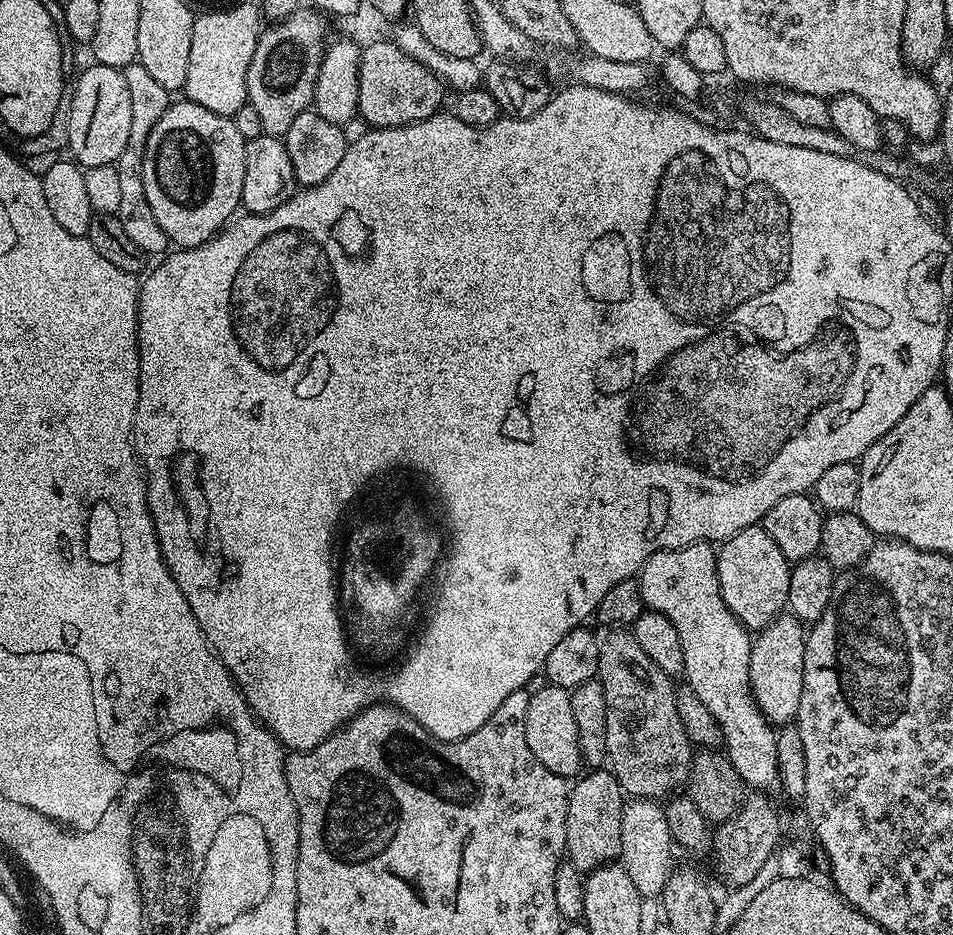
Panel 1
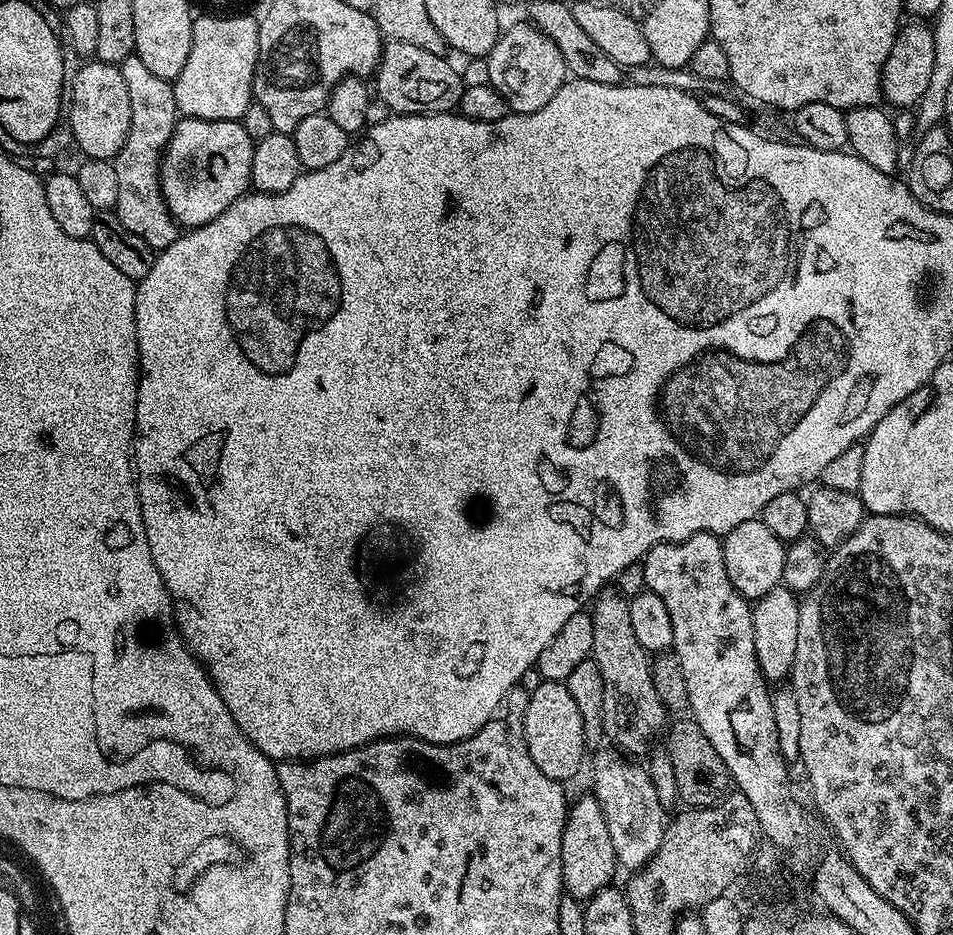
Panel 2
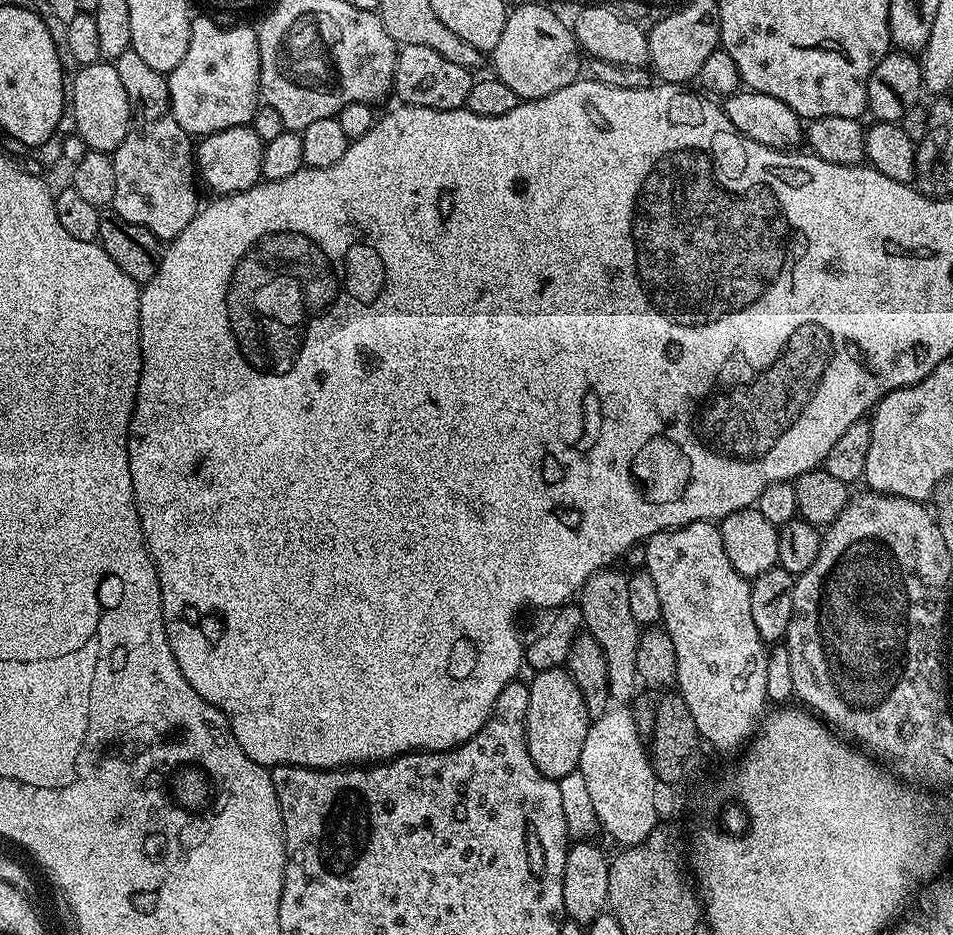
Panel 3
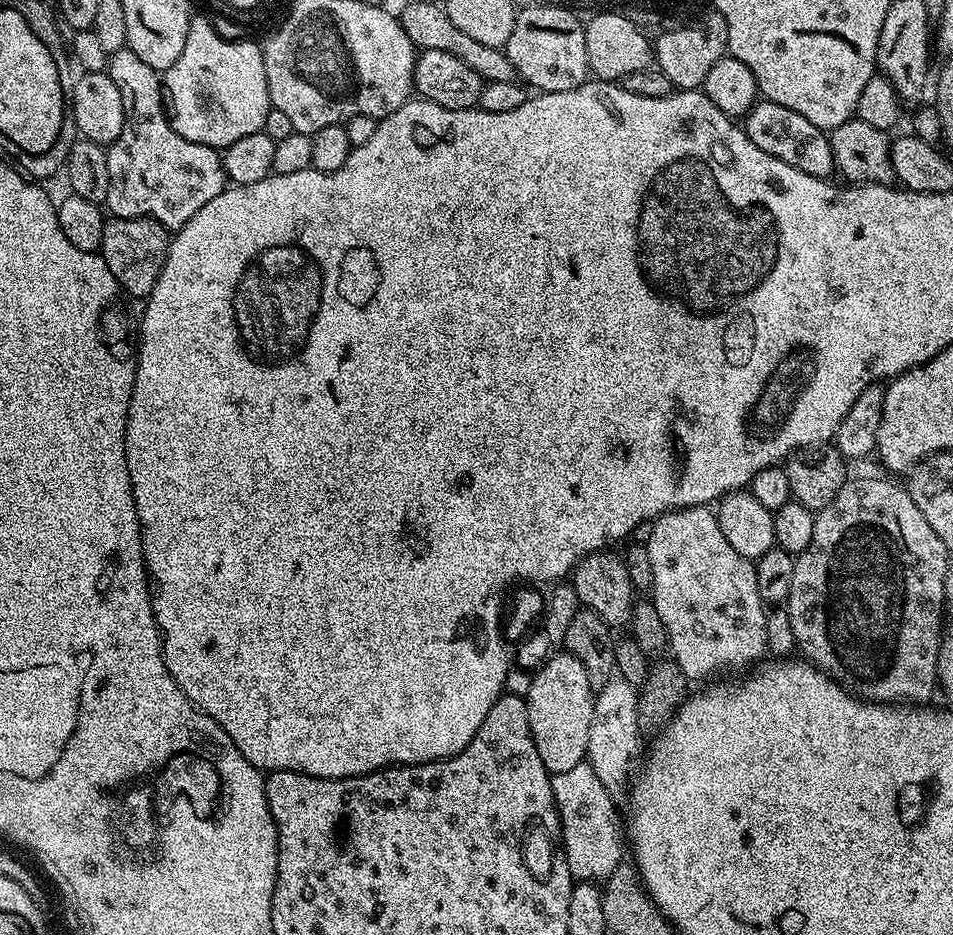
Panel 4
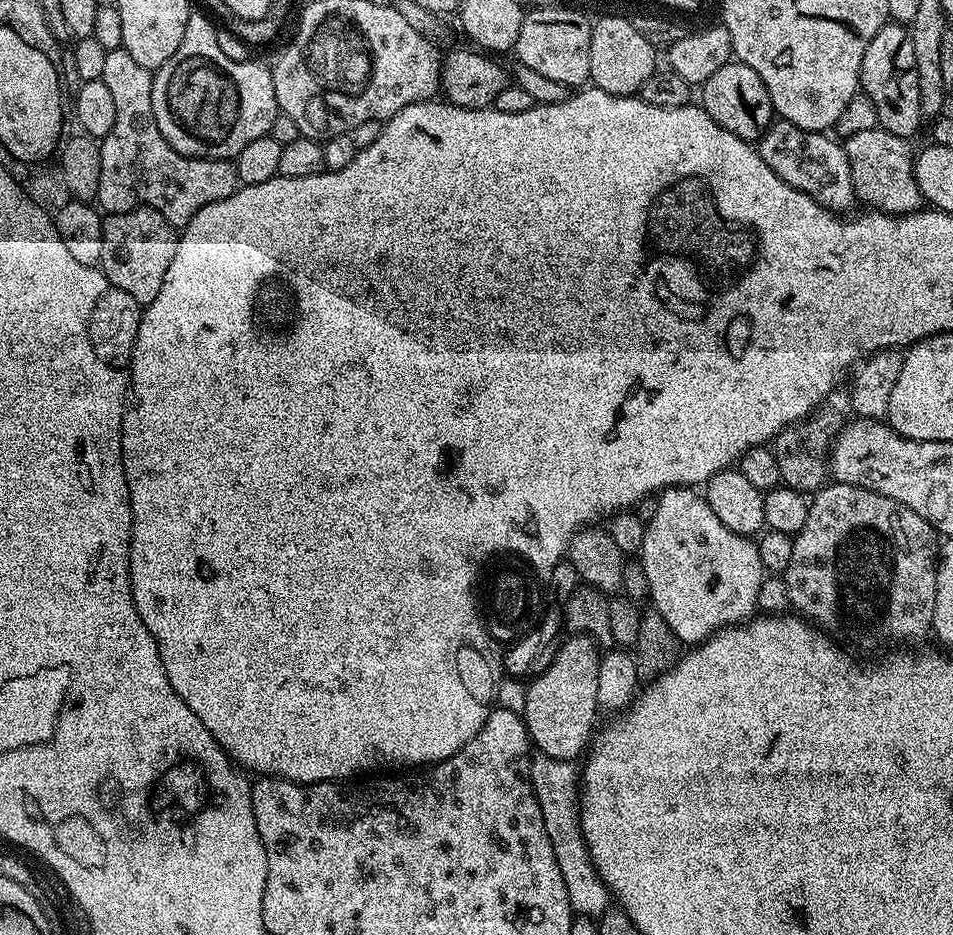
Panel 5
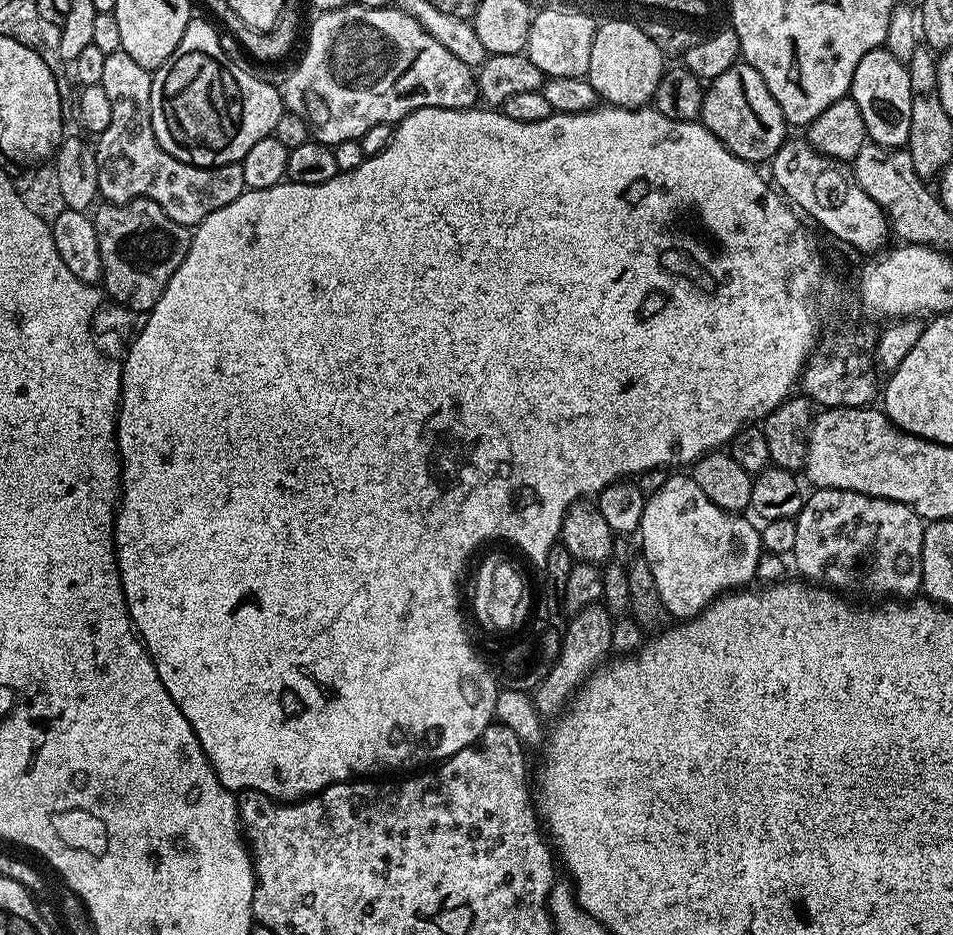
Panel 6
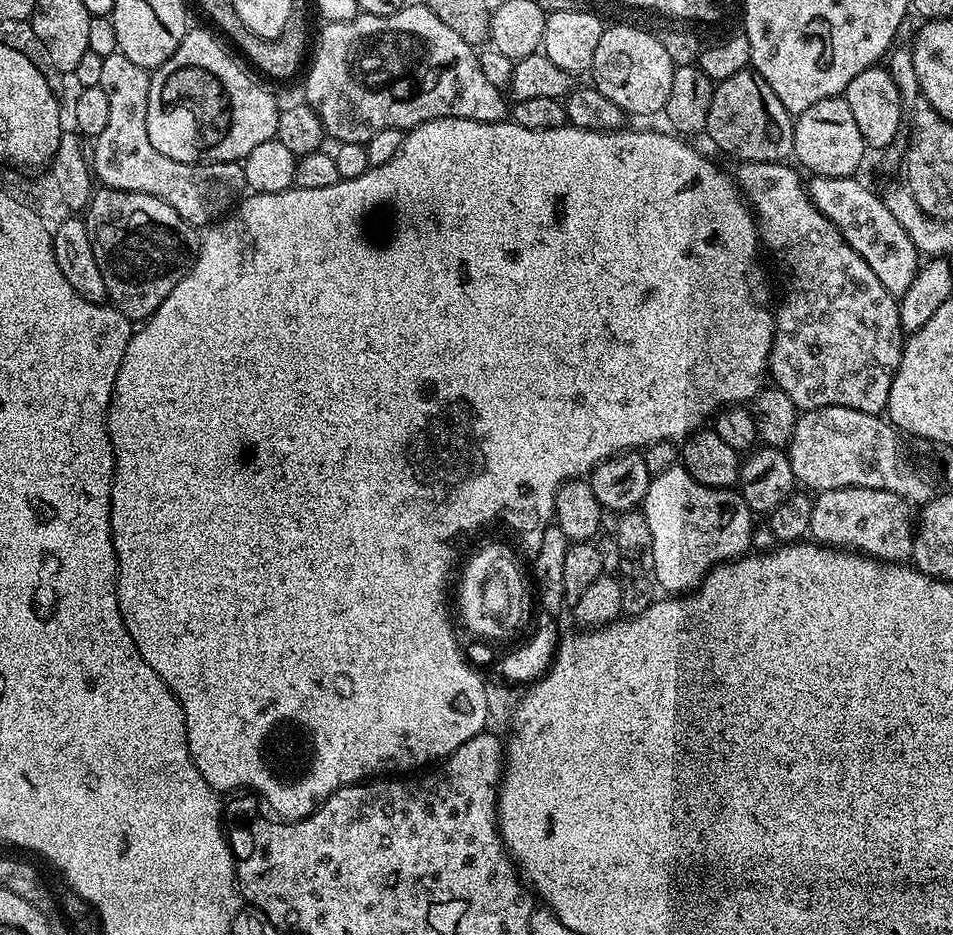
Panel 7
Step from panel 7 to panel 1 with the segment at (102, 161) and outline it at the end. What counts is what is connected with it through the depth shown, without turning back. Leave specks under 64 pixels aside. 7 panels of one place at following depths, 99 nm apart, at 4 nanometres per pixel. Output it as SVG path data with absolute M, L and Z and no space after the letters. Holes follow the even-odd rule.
M139 62L127 64L122 71L126 78L126 87L130 90L130 138L115 162L121 188L120 204L115 216L122 222L126 235L144 253L149 257L156 255L159 257L169 251L170 241L166 230L162 230L162 226L158 226L158 218L154 218L154 210L150 210L150 202L146 202L146 186L142 186L142 162L146 142L150 138L150 130L154 130L154 126L158 126L158 118L162 118L162 114L166 114L170 94L146 71L146 66L142 66Z

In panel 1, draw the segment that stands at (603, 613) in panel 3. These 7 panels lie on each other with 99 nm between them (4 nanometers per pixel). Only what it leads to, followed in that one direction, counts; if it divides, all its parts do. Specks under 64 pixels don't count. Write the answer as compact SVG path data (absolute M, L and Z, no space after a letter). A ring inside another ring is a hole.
M631 630L605 632L600 640L598 679L606 694L607 763L629 797L660 802L683 789L692 772L694 745L678 718L677 685L650 662Z

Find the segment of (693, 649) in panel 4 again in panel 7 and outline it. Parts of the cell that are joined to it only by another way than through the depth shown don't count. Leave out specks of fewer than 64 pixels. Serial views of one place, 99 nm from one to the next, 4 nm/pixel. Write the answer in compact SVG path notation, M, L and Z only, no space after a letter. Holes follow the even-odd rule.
M682 466L664 470L652 477L642 505L646 523L650 526L651 571L661 589L668 594L687 594L695 590L705 576L718 564L738 560L752 548L754 513L746 506L743 496L732 488L711 488L695 480Z

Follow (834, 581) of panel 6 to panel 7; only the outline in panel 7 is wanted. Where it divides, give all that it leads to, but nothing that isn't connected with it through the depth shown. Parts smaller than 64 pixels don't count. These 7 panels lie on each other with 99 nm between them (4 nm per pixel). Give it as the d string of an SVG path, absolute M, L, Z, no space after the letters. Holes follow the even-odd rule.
M826 488L813 499L812 513L810 514L810 536L815 543L830 548L842 548L849 552L859 552L862 556L873 556L876 560L887 560L890 564L899 564L907 561L912 554L912 534L914 531L914 512L911 512L909 501L894 494L890 490L878 490L877 488Z

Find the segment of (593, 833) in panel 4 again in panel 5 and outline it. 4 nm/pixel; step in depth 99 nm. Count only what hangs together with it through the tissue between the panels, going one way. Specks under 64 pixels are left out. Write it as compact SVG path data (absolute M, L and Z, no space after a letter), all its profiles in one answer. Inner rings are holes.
M537 751L532 758L530 778L536 801L542 810L542 822L546 822L546 834L550 834L550 846L554 846L554 862L558 862L562 882L566 882L566 894L573 913L577 917L603 916L610 908L610 893L594 866L592 855L588 853L580 825L581 769L573 761L550 758Z

